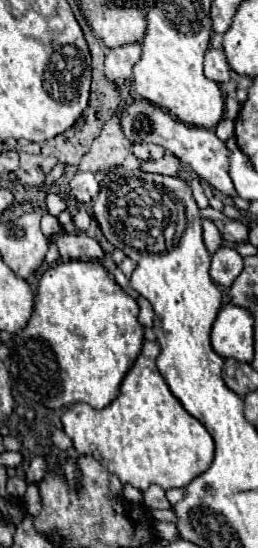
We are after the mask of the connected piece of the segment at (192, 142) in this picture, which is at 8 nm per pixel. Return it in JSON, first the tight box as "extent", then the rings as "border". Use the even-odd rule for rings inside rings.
{"extent":[120,99,234,195],"border":[[[136,99],[130,105],[126,105],[124,113],[120,115],[120,127],[130,143],[156,143],[174,153],[180,161],[188,163],[194,173],[198,173],[202,179],[206,179],[210,185],[214,185],[218,191],[224,195],[234,195],[234,185],[228,175],[228,149],[224,141],[220,141],[214,131],[182,123],[176,119],[172,113],[160,109],[158,105],[146,101],[146,99]]]}

